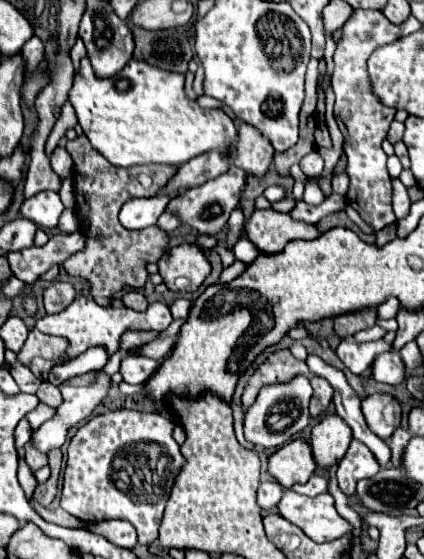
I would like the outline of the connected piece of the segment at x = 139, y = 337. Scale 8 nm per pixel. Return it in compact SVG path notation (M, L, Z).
M128 329L122 333L120 337L120 349L122 351L130 351L132 347L136 345L144 345L146 341L152 341L156 339L156 331L134 331L134 329Z

